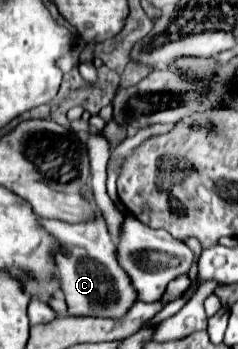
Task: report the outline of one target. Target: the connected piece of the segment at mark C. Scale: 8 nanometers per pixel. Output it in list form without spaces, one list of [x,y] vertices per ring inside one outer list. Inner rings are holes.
[[[100,212],[96,218],[82,224],[66,224],[60,220],[40,220],[42,226],[68,250],[68,256],[58,254],[58,276],[62,292],[72,316],[100,316],[100,318],[122,318],[138,300],[138,292],[130,276],[120,268],[116,258],[116,244],[106,230],[106,222]]]

